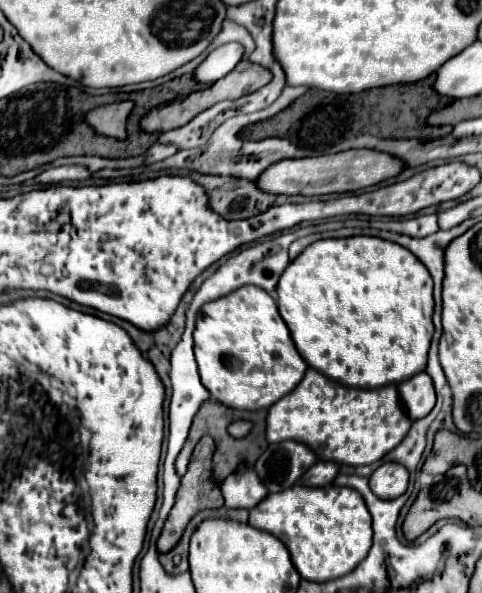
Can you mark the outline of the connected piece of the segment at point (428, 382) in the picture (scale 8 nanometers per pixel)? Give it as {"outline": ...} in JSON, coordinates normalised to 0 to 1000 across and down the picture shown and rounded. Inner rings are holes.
{"outline":[[[886,627],[861,631],[857,637],[828,648],[828,668],[840,678],[853,708],[869,708],[886,702],[902,685],[902,658],[898,641]]]}

